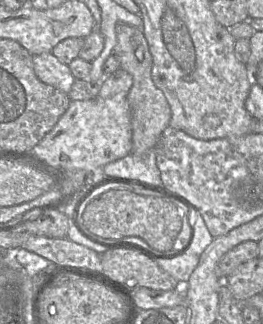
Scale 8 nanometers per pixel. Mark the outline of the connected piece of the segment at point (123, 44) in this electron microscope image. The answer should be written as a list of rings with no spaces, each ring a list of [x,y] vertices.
[[[118,23],[115,31],[117,42],[113,54],[118,59],[120,68],[133,77],[133,85],[126,97],[130,107],[132,126],[132,150],[130,154],[142,155],[155,148],[161,134],[169,126],[171,108],[164,93],[152,80],[153,59],[142,29],[126,23]]]

